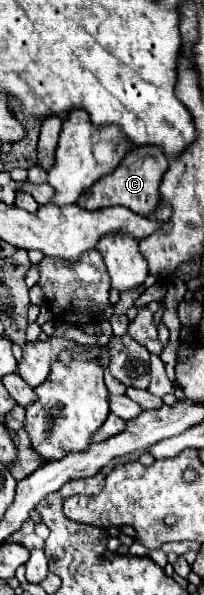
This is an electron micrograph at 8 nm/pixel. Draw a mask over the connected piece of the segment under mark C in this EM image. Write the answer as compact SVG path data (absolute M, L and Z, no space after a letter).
M151 145L133 147L131 151L127 151L127 155L123 157L121 165L113 173L109 173L103 179L99 179L87 193L83 193L79 197L77 205L81 209L89 209L89 211L121 205L121 207L131 209L137 215L147 217L159 205L159 183L161 183L165 171L167 171L167 167L169 167L169 161L163 155L161 147L155 147L155 145L153 147Z

